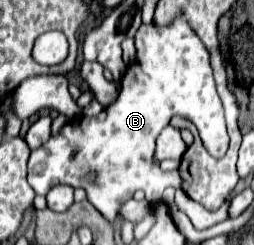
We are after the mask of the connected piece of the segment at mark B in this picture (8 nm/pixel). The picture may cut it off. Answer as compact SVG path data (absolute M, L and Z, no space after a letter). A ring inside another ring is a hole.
M176 17L166 27L140 25L136 33L136 61L122 75L116 101L96 117L82 115L68 121L60 137L50 137L40 149L32 151L28 159L28 185L36 195L46 195L60 183L74 189L82 187L88 201L110 223L114 223L122 203L138 189L146 193L150 203L160 201L166 187L179 189L182 183L178 169L164 172L154 163L154 141L174 115L188 117L198 127L208 153L224 157L228 133L210 57L184 17Z

